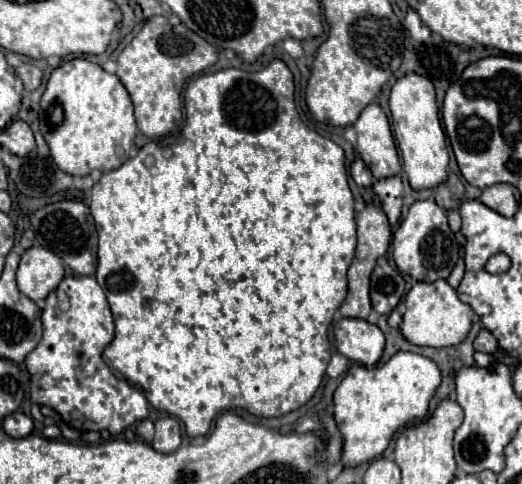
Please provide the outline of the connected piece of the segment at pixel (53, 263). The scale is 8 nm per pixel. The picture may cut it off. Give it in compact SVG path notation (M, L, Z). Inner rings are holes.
M30 247L16 273L18 289L36 303L42 303L64 277L64 263L44 247Z

